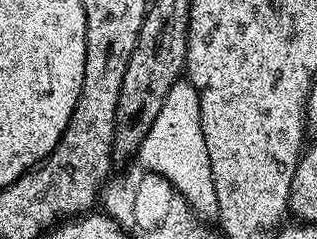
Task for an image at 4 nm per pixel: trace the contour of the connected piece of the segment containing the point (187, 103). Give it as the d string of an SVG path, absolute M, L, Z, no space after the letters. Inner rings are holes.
M189 80L177 81L168 92L159 115L144 136L143 144L136 154L138 158L142 157L142 162L146 165L143 167L149 173L166 178L182 193L195 215L203 219L213 219L217 215L216 184L212 180L212 164L208 160L208 148L204 144L200 100L196 88Z

